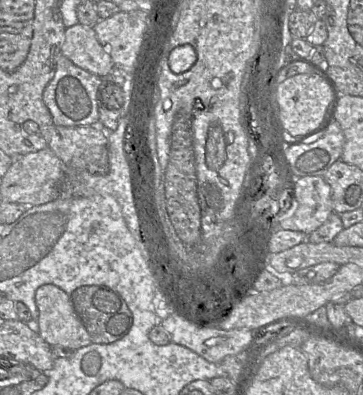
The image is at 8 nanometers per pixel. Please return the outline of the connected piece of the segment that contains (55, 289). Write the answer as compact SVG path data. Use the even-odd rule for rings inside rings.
M44 284L35 293L39 311L39 335L50 346L78 350L92 343L77 315L70 295L54 284Z

